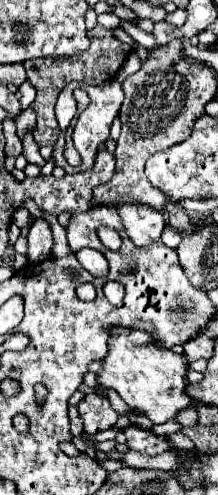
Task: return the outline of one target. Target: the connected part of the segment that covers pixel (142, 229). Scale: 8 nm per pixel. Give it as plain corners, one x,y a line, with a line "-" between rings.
120,204
118,214
134,246
144,248
160,240
160,234
164,230
164,218
158,210
146,208
142,204

